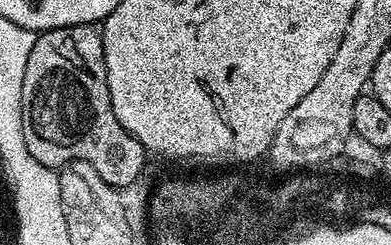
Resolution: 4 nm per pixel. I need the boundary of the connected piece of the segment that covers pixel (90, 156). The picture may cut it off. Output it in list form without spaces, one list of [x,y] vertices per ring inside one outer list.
[[[86,23],[36,34],[29,65],[25,65],[25,81],[21,85],[21,125],[29,153],[46,167],[59,169],[76,161],[91,163],[106,186],[118,189],[136,183],[144,174],[143,146],[124,129],[121,121],[117,121],[117,113],[113,113],[103,56],[103,33],[98,26]]]

